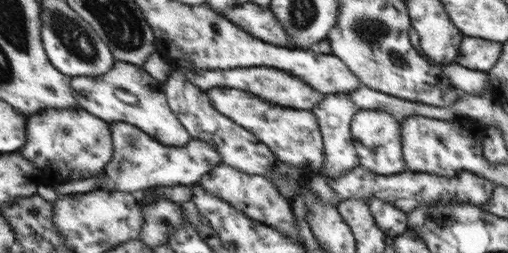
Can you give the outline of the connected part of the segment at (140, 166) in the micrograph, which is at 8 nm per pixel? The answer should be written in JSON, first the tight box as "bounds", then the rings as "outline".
{"bounds":[96,122,222,194],"outline":[[[113,122],[111,124],[112,143],[115,146],[115,155],[112,161],[97,175],[101,181],[96,189],[105,191],[126,191],[127,193],[141,194],[156,186],[192,186],[212,168],[222,163],[219,150],[208,140],[191,139],[181,147],[162,144],[153,139],[148,132],[141,131],[129,123]]]}

